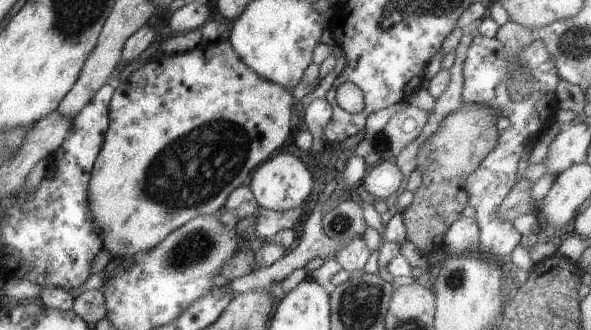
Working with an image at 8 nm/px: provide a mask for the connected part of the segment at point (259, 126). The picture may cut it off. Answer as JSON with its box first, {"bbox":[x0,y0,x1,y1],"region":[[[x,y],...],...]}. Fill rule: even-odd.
{"bbox":[86,40,293,261],"region":[[[216,40],[214,42],[202,42],[200,41],[192,50],[186,52],[180,52],[176,54],[164,54],[157,51],[147,59],[145,65],[140,66],[137,70],[134,70],[128,78],[124,82],[115,83],[113,87],[113,96],[109,102],[108,108],[108,124],[107,129],[104,133],[103,142],[100,146],[100,152],[96,155],[95,163],[92,167],[92,172],[90,174],[90,180],[88,180],[88,188],[86,188],[86,204],[88,204],[88,208],[90,208],[90,216],[94,218],[94,230],[98,230],[100,234],[98,236],[102,238],[102,249],[105,252],[109,253],[114,261],[117,261],[124,257],[130,257],[137,252],[144,252],[149,248],[152,248],[157,242],[160,242],[167,234],[170,234],[173,230],[176,230],[179,226],[182,226],[185,222],[188,222],[191,218],[194,218],[198,215],[209,215],[213,212],[216,212],[218,208],[223,206],[225,200],[228,198],[228,195],[248,178],[248,174],[250,174],[250,170],[254,168],[257,164],[261,164],[264,162],[270,154],[273,154],[279,146],[282,146],[282,142],[286,140],[288,134],[290,134],[293,130],[290,126],[290,107],[292,105],[292,91],[286,90],[286,88],[282,88],[282,86],[278,86],[278,84],[274,84],[274,82],[270,82],[270,80],[266,80],[266,78],[262,78],[262,76],[258,76],[254,74],[254,72],[250,72],[250,68],[246,68],[246,64],[242,62],[236,56],[236,52],[232,50],[230,46],[230,42],[228,40]]]}

